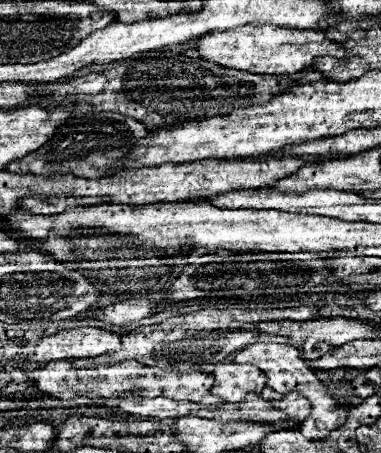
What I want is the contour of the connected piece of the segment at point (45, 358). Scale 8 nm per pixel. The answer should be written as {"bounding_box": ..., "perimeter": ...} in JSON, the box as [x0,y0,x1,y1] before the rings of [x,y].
{"bounding_box":[34,328,120,364],"perimeter":[[[74,328],[62,330],[54,336],[46,336],[36,344],[34,360],[48,364],[64,358],[88,358],[100,356],[112,350],[120,350],[120,334],[98,330],[98,328]]]}

